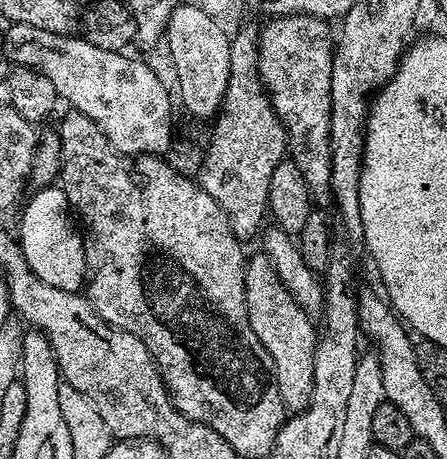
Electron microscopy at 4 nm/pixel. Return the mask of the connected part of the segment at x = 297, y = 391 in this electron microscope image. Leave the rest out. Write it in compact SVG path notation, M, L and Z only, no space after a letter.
M263 254L249 255L244 270L246 286L246 314L254 334L258 334L258 342L270 354L274 366L274 378L278 382L278 394L282 394L282 402L289 413L303 412L310 402L310 394L314 390L314 354L318 339L318 328L312 325L309 313L304 311L286 286L278 278L270 258Z

